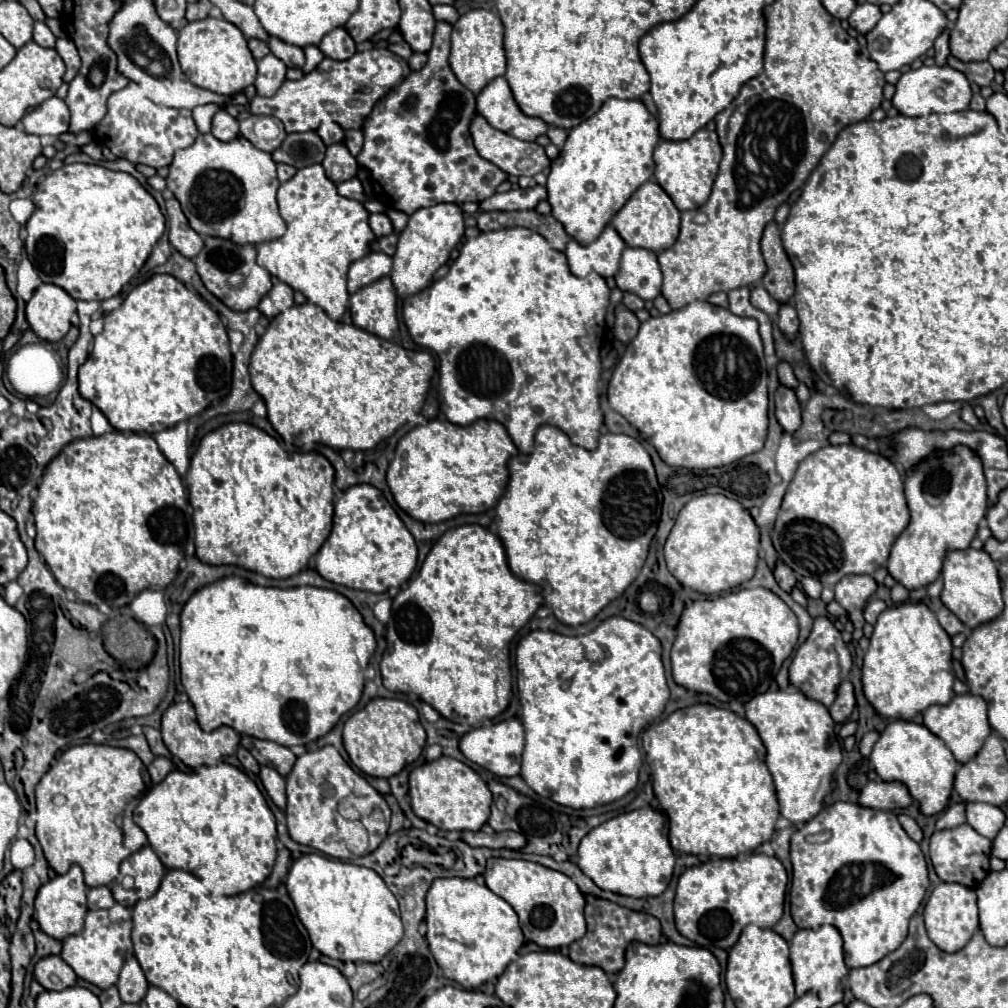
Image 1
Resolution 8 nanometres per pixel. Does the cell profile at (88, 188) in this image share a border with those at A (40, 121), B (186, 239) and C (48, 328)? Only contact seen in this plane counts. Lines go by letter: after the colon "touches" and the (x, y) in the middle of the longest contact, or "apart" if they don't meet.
A: apart
B: touches (166, 223)
C: touches (62, 289)

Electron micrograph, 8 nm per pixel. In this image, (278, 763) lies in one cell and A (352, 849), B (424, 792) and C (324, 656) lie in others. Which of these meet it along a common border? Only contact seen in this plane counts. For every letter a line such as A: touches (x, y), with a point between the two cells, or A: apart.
A: touches (292, 766)
B: apart
C: touches (265, 739)

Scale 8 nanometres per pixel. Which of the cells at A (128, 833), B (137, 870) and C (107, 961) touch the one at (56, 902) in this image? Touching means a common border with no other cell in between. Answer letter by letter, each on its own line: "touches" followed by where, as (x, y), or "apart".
A: touches (80, 869)
B: apart
C: touches (81, 931)

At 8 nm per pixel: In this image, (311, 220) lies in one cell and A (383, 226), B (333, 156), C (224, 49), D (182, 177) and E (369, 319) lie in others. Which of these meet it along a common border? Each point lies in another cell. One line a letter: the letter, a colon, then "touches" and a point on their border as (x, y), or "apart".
A: touches (370, 227)
B: touches (326, 175)
C: apart
D: touches (280, 217)
E: touches (348, 304)

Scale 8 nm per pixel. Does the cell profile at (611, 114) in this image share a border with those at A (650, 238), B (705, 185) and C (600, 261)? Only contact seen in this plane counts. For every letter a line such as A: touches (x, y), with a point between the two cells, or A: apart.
A: touches (628, 199)
B: touches (653, 159)
C: touches (591, 241)

